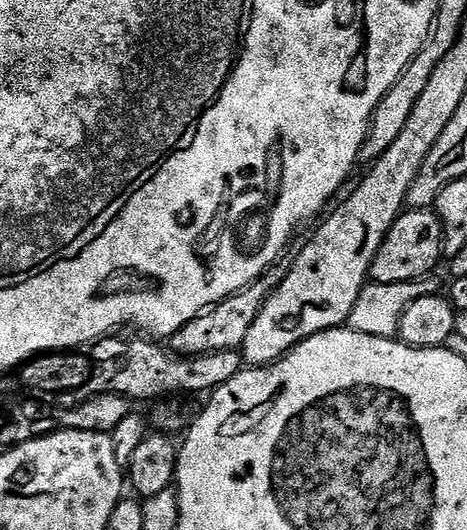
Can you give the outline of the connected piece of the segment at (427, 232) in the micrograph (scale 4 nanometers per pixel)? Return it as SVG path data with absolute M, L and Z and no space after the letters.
M408 209L401 212L374 255L371 280L375 283L406 283L427 278L431 274L428 272L442 258L442 248L443 230L439 217L432 209Z

